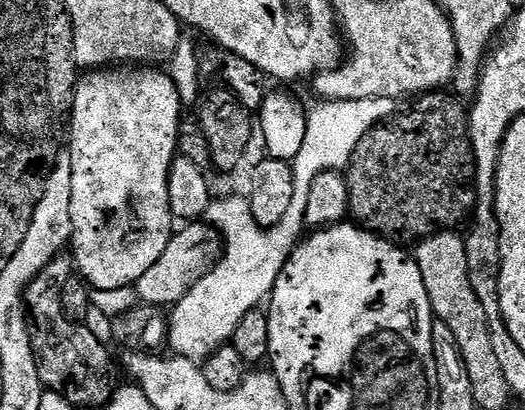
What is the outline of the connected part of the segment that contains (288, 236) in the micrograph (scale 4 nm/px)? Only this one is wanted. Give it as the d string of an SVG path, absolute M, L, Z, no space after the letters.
M362 99L361 101L345 101L344 103L329 103L326 101L318 104L320 107L311 107L307 117L305 129L305 141L301 151L293 160L295 168L295 185L293 189L293 205L289 205L289 213L281 217L281 221L272 227L262 227L253 217L248 200L246 198L221 199L216 198L206 213L205 219L210 226L219 232L225 250L214 268L208 271L207 276L199 281L181 302L174 304L169 315L169 347L180 359L193 359L206 361L221 347L226 347L231 342L237 325L245 313L256 310L259 303L268 298L275 290L275 282L279 276L279 270L286 266L287 259L295 252L301 242L303 229L306 224L306 206L309 203L310 189L313 181L319 174L326 171L336 171L346 168L350 163L361 137L375 128L376 123L381 123L394 115L397 103L394 99Z

